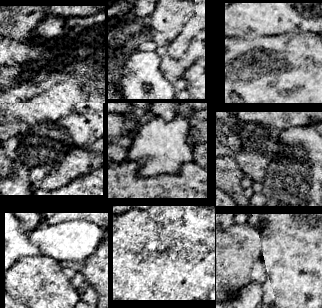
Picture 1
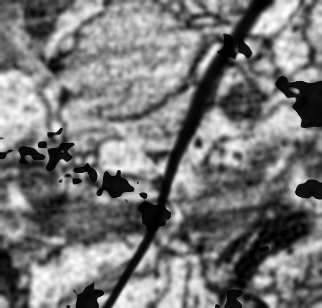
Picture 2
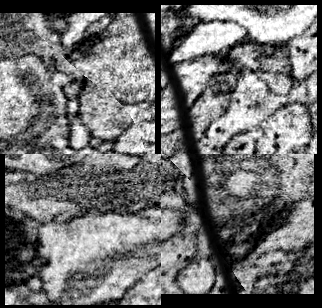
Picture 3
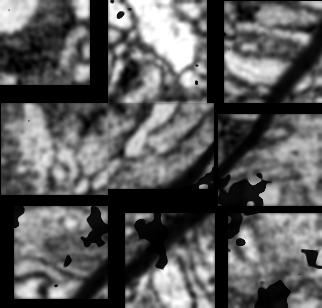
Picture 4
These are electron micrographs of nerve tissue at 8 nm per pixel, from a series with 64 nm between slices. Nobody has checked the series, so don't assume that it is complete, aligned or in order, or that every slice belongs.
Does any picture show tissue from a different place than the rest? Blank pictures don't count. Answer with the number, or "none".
none

